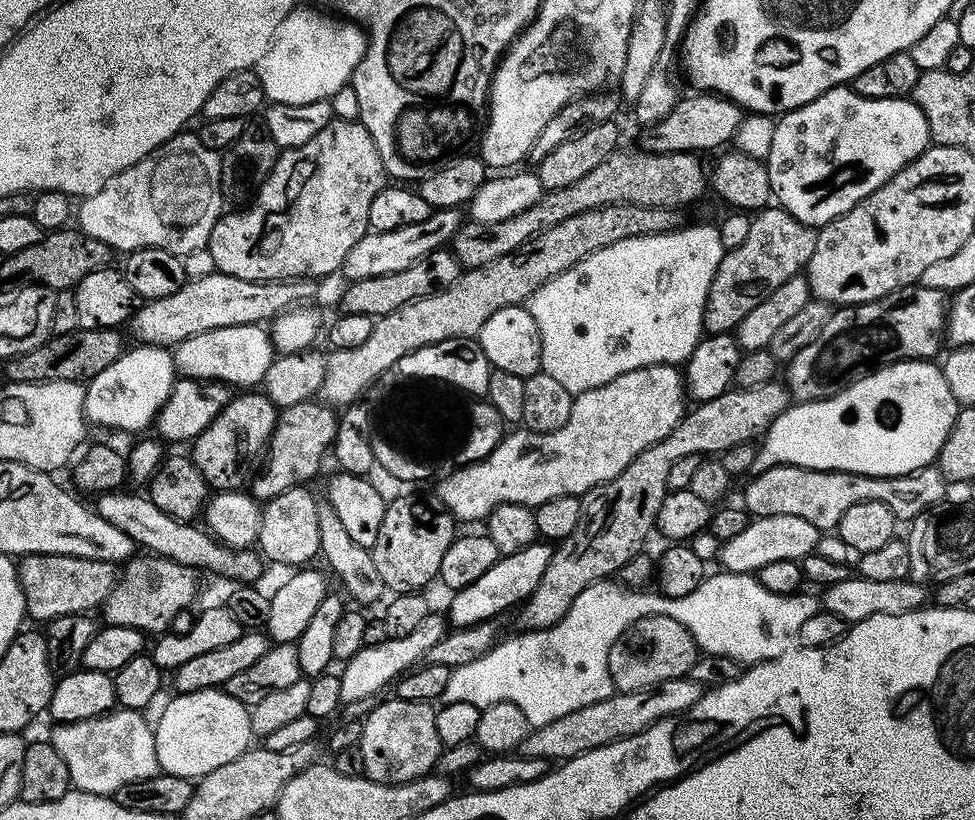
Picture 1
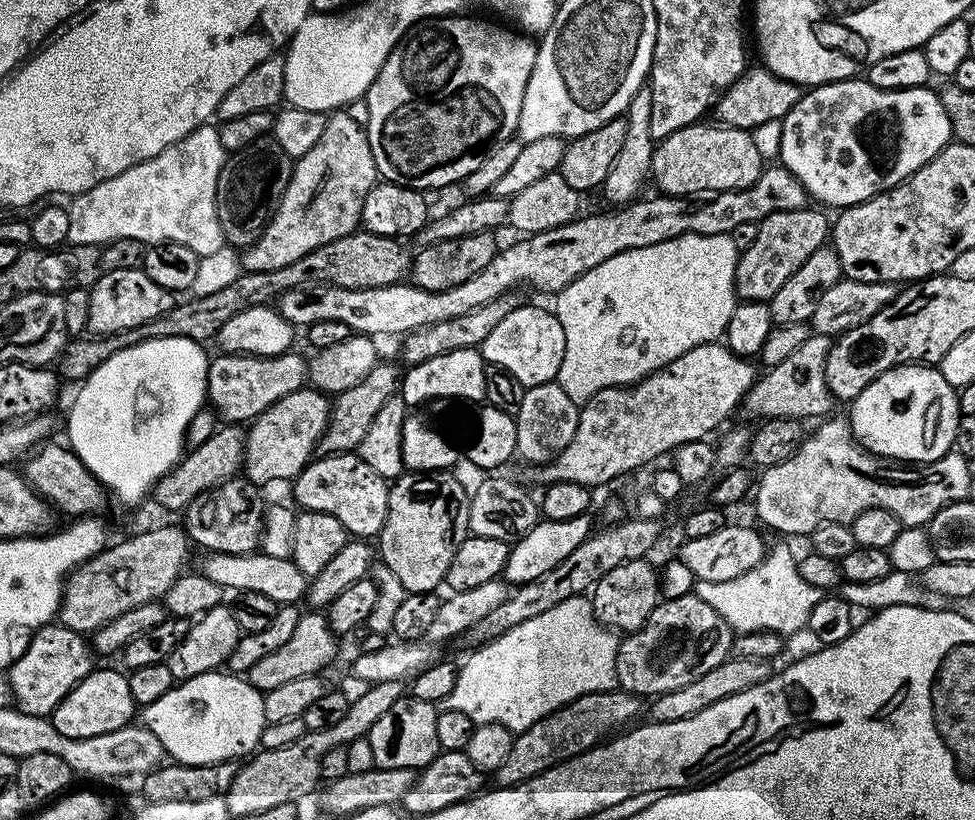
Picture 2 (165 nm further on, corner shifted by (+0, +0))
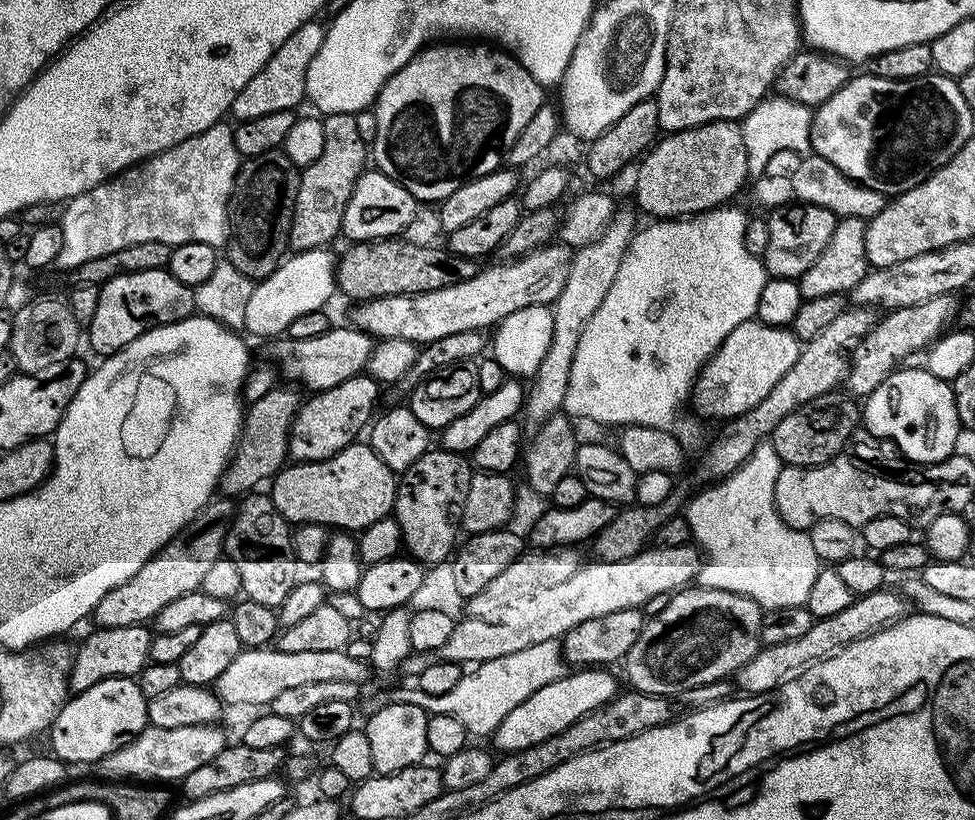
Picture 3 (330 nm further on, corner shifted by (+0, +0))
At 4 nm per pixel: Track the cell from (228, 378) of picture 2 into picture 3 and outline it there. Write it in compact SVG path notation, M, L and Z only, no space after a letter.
M345 326L345 328L329 327L327 332L318 334L318 338L302 338L290 340L280 338L275 341L272 348L272 360L277 373L284 376L293 385L301 389L309 388L309 393L325 392L338 382L346 382L350 378L361 375L368 367L368 359L372 357L374 347L373 337L366 332L359 332L357 328Z

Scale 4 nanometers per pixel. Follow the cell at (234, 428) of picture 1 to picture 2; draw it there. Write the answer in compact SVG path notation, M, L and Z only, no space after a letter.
M305 386L294 390L294 394L286 394L286 398L278 398L274 406L247 425L243 475L257 486L272 484L275 480L295 481L297 474L313 459L331 416L329 397L317 388Z

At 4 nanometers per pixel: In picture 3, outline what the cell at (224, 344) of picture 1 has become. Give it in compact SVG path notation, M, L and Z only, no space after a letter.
M327 247L311 248L305 252L289 255L270 274L266 280L261 280L253 287L250 303L246 305L246 322L244 328L256 336L279 337L287 333L290 322L301 314L319 312L324 303L337 291L336 269L334 256L328 253Z

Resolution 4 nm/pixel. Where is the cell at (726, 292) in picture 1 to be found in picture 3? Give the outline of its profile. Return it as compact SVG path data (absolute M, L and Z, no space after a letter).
M795 203L771 209L766 219L770 226L770 238L766 242L766 254L762 258L764 271L769 277L795 280L803 272L810 270L810 266L814 266L814 258L818 258L818 254L826 250L838 217L830 210L822 210L822 206Z

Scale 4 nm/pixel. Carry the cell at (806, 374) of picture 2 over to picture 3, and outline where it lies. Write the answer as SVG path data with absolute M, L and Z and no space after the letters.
M955 295L926 298L926 302L918 302L918 306L893 308L877 319L876 325L850 353L850 367L846 377L847 391L857 398L868 397L888 375L897 371L898 366L907 361L904 360L907 356L920 351L923 353L935 340L940 339L949 331L951 324L948 323L957 319L956 299Z

